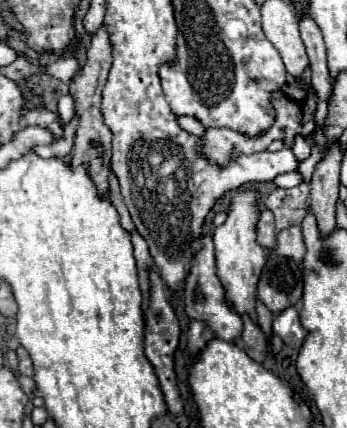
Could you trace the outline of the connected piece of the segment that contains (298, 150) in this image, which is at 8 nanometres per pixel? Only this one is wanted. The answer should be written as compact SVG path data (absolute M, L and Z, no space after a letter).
M297 137L295 145L293 145L293 155L295 155L299 161L305 161L305 159L311 155L311 143L307 143L303 137Z

